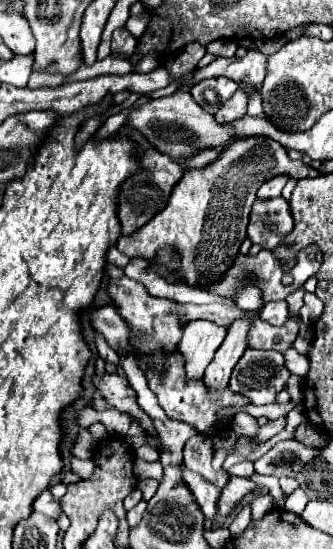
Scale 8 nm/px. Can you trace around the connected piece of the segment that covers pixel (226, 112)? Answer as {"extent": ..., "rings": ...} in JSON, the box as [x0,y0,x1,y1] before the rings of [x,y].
{"extent":[216,90,248,124],"rings":[[[236,90],[236,94],[216,112],[216,122],[218,124],[232,124],[236,120],[240,120],[244,114],[246,114],[246,104],[248,104],[248,98],[242,90]]]}

